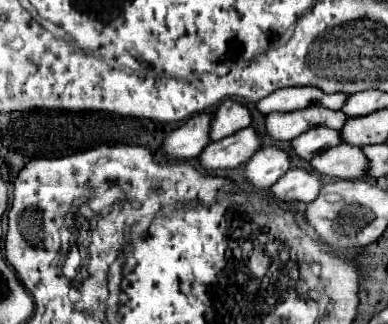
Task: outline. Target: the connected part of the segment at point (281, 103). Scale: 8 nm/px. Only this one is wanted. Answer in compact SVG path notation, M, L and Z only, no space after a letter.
M284 88L262 98L256 108L264 116L268 116L270 112L296 112L314 104L328 110L340 110L346 98L346 94L324 94L318 92L318 88Z

